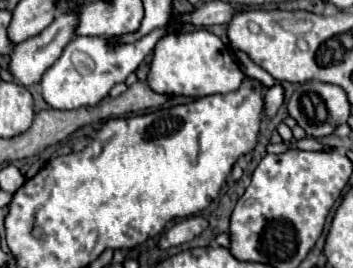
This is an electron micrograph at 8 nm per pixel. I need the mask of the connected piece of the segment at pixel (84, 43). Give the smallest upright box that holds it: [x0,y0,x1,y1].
[40,26,168,110]

